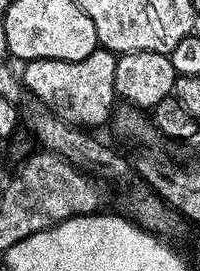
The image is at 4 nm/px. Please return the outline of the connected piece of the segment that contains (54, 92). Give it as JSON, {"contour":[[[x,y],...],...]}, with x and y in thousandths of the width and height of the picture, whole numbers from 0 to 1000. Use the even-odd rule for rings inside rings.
{"contour":[[[490,177],[485,192],[410,225],[150,225],[120,244],[115,310],[200,384],[275,391],[290,421],[385,417],[405,446],[505,461],[520,446],[570,443],[595,387],[580,336],[585,221],[545,185]]]}

